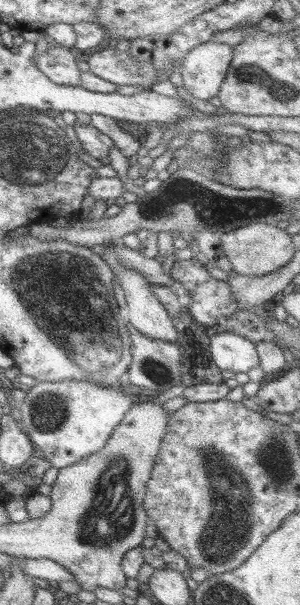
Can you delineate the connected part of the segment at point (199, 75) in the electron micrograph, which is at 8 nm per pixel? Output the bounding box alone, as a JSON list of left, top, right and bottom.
[179,42,231,100]

